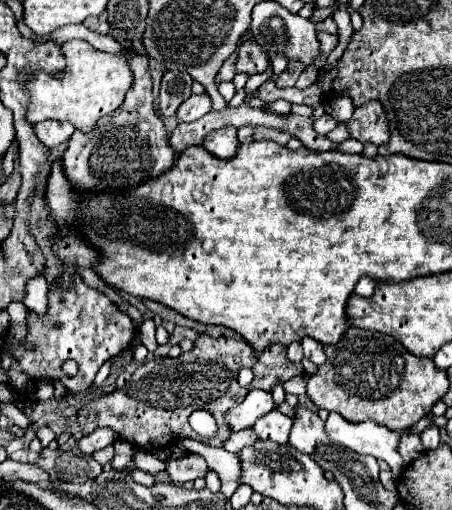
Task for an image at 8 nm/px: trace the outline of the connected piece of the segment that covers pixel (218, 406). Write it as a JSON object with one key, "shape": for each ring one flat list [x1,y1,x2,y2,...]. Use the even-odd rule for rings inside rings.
{"shape":[[199,336,195,346,181,354,179,358,153,358,133,372,131,380,101,398,89,402,77,412,77,422,83,434,91,434,97,428,111,428,121,440,137,444,143,450,157,450,165,446,175,446,181,438,203,440,211,446,221,446,229,438,229,430,225,424,225,412,237,406,249,390,267,390,271,392,277,384,287,382,289,378,303,372,303,364,293,364,287,358,287,346,271,344,265,348,261,358,253,358,253,348,245,340,229,340,229,338,211,338],[249,366,253,370,253,380,249,386,239,386,237,374,241,368],[195,410,211,410,215,412,217,434,215,438,201,438,189,426,189,416]]}

